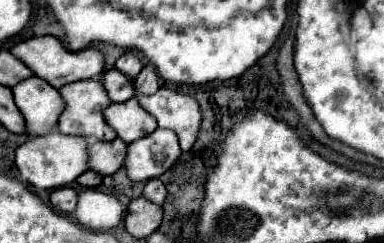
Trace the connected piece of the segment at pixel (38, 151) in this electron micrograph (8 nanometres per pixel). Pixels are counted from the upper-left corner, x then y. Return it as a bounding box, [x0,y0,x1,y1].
[16,131,88,189]

